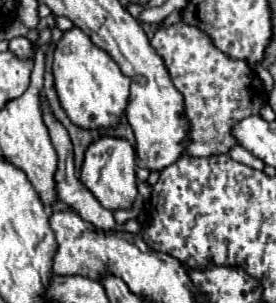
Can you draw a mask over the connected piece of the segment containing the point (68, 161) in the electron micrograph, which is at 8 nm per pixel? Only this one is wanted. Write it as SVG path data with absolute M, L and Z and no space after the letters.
M46 110L46 114L44 114L44 124L48 126L52 144L54 144L56 152L58 152L58 172L56 172L56 180L58 180L58 196L60 196L60 200L66 202L78 216L82 216L82 220L94 224L94 228L104 230L104 232L114 232L118 224L116 224L112 212L106 210L106 208L102 208L102 204L94 198L94 194L76 178L74 154L72 154L72 148L70 148L70 138L68 138L66 128L62 128L62 124L58 124L58 120L54 120L54 116L50 116L50 110Z

